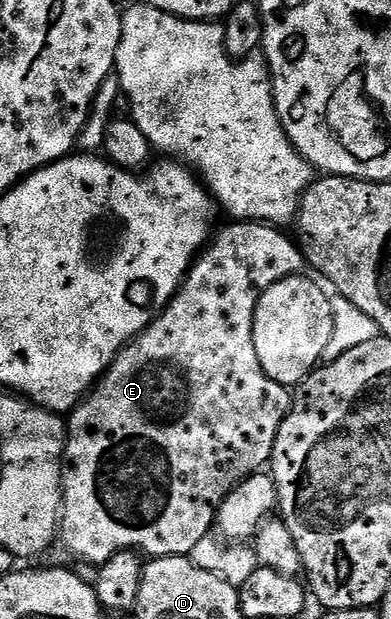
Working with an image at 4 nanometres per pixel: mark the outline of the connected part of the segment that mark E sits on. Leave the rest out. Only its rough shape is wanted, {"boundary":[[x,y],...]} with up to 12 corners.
{"boundary":[[227,222],[65,424],[57,548],[190,556],[292,393]]}

